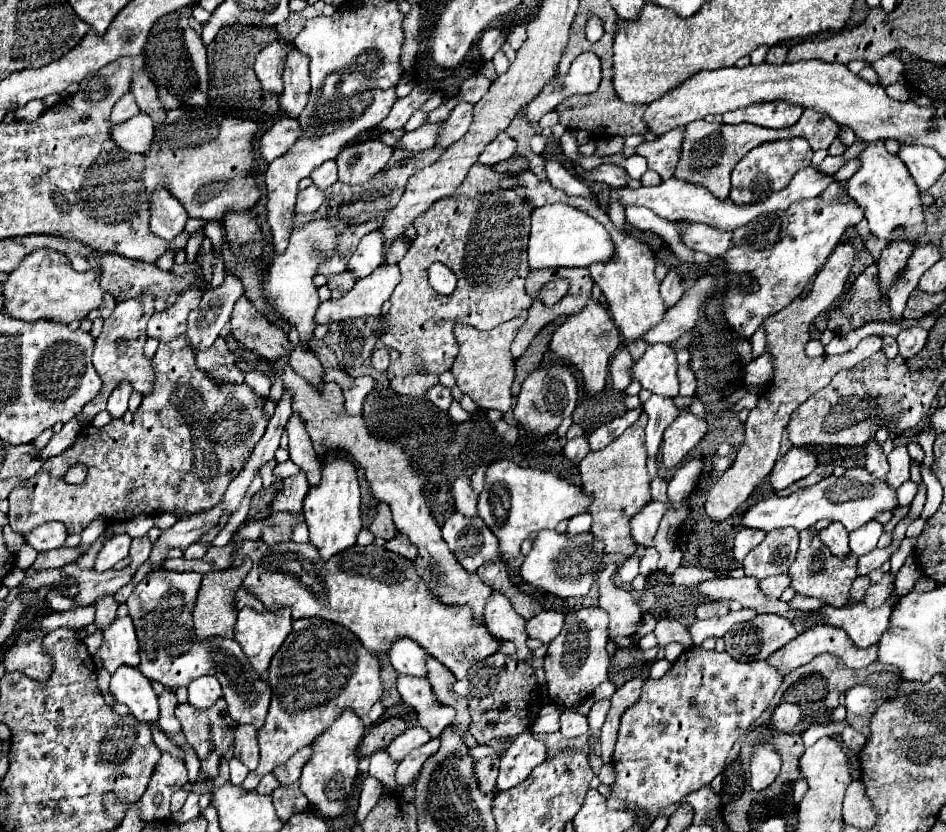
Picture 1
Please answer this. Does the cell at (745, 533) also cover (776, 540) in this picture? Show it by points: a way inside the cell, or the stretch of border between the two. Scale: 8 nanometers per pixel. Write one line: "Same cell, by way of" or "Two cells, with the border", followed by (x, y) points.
Two cells, with the border (742, 563), (744, 558), (764, 541), (767, 533)

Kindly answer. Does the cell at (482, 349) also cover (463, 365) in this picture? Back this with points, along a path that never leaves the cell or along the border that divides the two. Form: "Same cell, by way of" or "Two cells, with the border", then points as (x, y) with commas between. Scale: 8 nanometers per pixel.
Same cell, by way of (468, 355)

